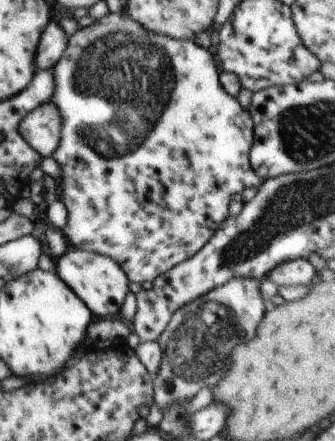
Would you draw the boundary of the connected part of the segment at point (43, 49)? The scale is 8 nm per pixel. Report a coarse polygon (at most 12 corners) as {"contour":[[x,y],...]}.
{"contour":[[51,21],[37,45],[35,69],[51,69],[69,36]]}

